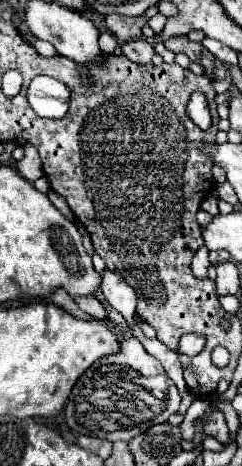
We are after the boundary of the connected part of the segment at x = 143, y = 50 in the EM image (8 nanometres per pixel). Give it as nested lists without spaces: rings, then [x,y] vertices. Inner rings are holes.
[[[136,38],[132,42],[124,42],[122,44],[122,52],[124,52],[124,56],[128,56],[136,64],[150,64],[152,56],[154,56],[152,44],[148,44],[142,38]]]

